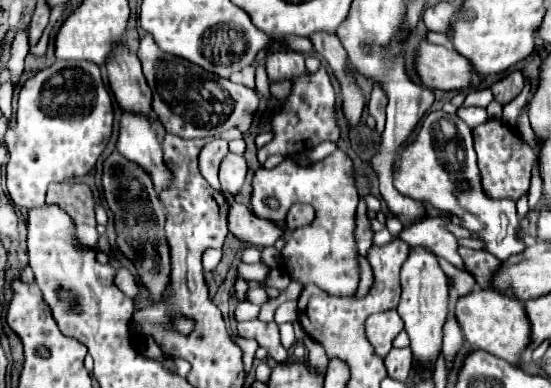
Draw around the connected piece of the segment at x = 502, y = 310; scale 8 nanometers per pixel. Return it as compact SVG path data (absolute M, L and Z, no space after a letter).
M474 288L470 294L460 296L456 300L456 320L462 328L464 340L470 346L476 346L484 352L490 352L498 358L504 358L512 364L518 362L518 354L526 350L530 342L530 322L524 314L522 302L518 302L512 294L500 294L496 290Z

